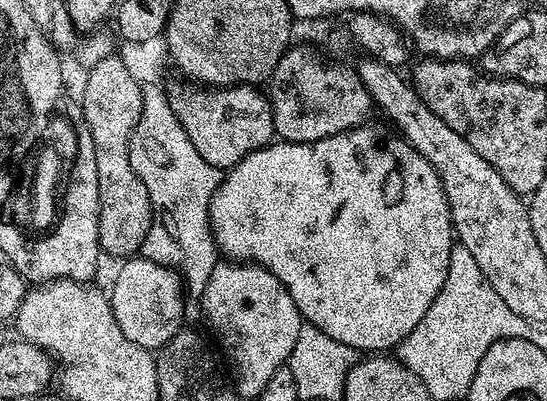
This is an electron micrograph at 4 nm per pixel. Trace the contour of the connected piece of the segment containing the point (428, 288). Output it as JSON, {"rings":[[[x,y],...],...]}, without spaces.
{"rings":[[[364,124],[316,142],[275,140],[265,148],[254,150],[249,156],[245,156],[245,160],[226,171],[216,188],[211,201],[211,233],[215,235],[215,245],[220,255],[231,260],[261,265],[270,274],[277,276],[289,296],[293,296],[293,304],[297,304],[304,323],[321,328],[326,336],[357,351],[391,352],[405,341],[409,332],[417,328],[417,324],[421,324],[421,316],[429,312],[429,304],[437,300],[437,292],[441,292],[445,284],[453,245],[453,227],[451,209],[435,169],[407,143],[406,138],[392,132],[386,125],[375,125]]]}

